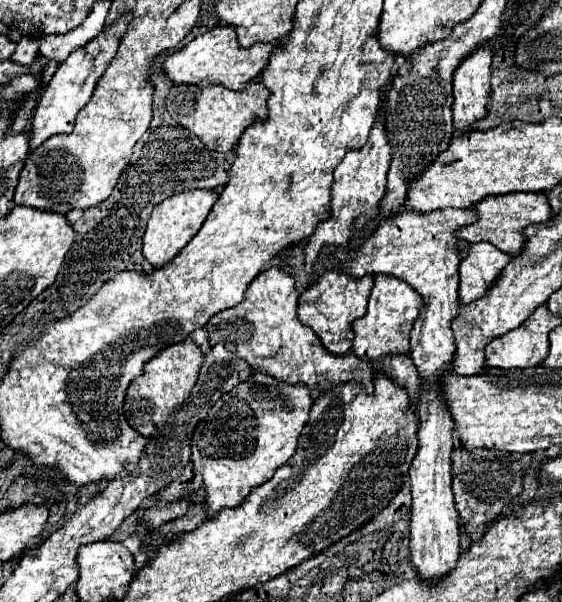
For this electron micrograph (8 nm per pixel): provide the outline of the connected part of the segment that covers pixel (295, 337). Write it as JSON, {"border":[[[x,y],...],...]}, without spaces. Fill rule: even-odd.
{"border":[[[277,264],[277,266],[263,270],[247,286],[247,298],[241,304],[219,312],[207,324],[211,346],[221,342],[221,344],[225,344],[225,348],[229,348],[229,352],[245,358],[253,370],[265,372],[269,376],[277,376],[277,380],[285,380],[291,384],[305,382],[313,390],[313,394],[319,394],[323,390],[329,390],[331,386],[337,386],[337,384],[343,384],[349,380],[355,380],[355,382],[363,384],[367,388],[367,392],[373,392],[373,382],[371,382],[373,374],[383,372],[383,374],[389,374],[389,378],[393,378],[395,384],[407,388],[411,402],[419,400],[421,378],[417,376],[415,364],[407,356],[387,356],[377,362],[375,360],[367,362],[367,360],[359,360],[353,354],[335,356],[335,354],[327,352],[319,344],[315,332],[311,332],[307,326],[303,326],[299,322],[297,300],[299,300],[299,292],[297,292],[295,280],[287,272],[285,264]]]}

